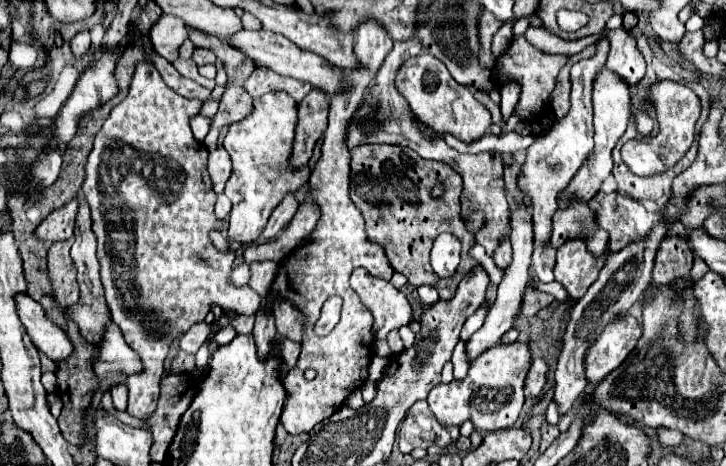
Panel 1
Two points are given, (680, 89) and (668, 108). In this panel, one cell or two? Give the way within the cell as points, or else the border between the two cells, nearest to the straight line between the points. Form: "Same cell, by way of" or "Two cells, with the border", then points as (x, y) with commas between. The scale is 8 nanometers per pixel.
Same cell, by way of (665, 96)

